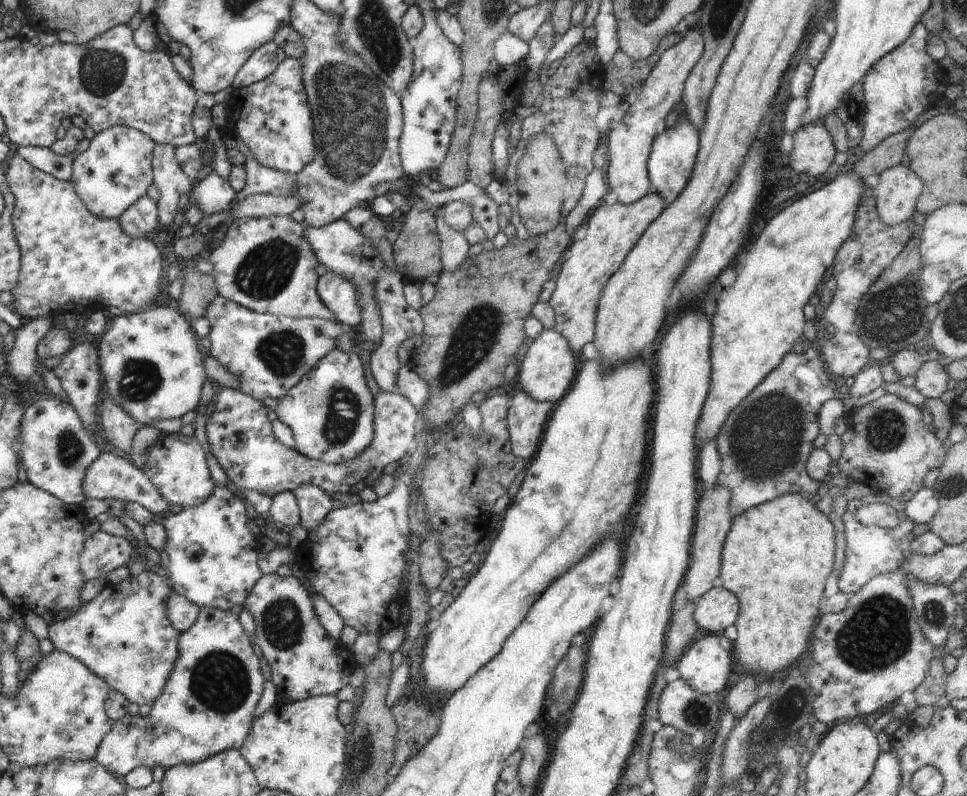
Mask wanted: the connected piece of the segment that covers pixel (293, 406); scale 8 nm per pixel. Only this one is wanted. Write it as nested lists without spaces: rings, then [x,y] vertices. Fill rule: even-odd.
[[[338,348],[320,359],[319,363],[296,386],[293,386],[286,396],[279,398],[275,410],[277,418],[288,425],[293,432],[295,449],[308,458],[329,465],[339,465],[354,460],[367,450],[375,435],[374,411],[375,396],[366,385],[364,364],[358,357],[357,350],[346,353]]]

